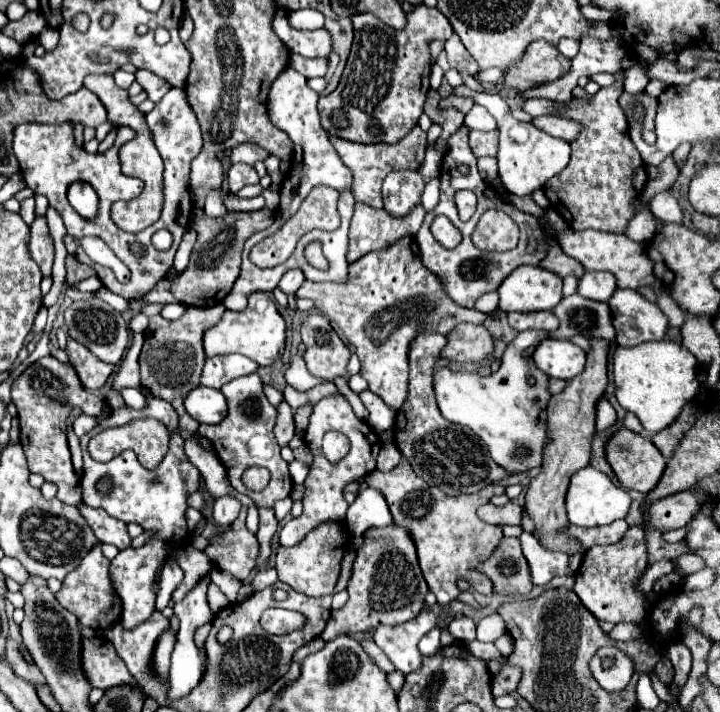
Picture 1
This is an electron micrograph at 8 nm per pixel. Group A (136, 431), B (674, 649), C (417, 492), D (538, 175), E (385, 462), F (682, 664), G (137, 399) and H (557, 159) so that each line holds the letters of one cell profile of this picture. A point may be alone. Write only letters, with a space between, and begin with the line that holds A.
A
B F
C
D H
E
G

